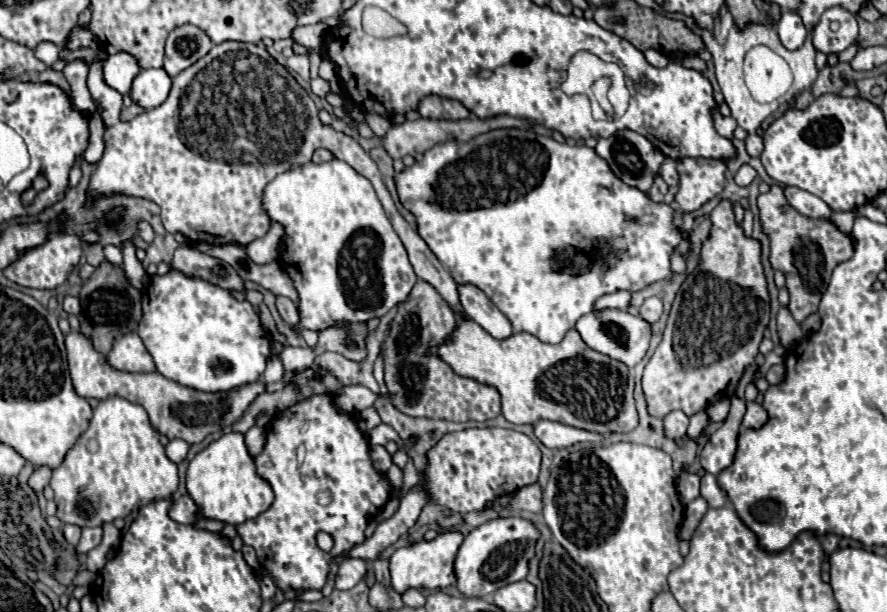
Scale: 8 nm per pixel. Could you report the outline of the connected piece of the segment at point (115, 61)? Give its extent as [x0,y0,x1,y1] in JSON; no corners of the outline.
[102,52,140,94]

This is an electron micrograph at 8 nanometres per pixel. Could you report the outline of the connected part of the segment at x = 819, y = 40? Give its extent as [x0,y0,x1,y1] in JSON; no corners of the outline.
[812,6,858,54]

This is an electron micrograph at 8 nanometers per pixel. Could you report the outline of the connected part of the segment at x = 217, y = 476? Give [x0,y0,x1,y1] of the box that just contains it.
[186,434,274,524]

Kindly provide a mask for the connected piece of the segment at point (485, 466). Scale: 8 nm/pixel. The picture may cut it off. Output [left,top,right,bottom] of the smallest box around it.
[424,428,542,514]

